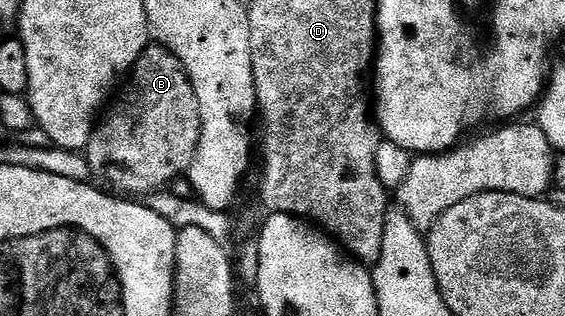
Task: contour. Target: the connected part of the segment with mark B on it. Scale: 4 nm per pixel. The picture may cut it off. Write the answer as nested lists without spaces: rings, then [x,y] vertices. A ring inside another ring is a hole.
[[[151,44],[136,60],[134,69],[128,75],[130,87],[113,99],[112,105],[101,115],[95,125],[92,136],[84,151],[91,175],[99,183],[113,188],[122,196],[149,196],[161,191],[173,178],[178,178],[189,171],[198,151],[198,141],[202,135],[202,117],[198,111],[198,98],[194,95],[192,84],[176,56],[163,46]]]

